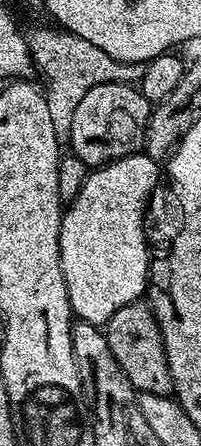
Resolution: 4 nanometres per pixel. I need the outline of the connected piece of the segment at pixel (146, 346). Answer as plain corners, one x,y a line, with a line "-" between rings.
147,301
131,302
126,304
126,308
118,308
118,312
110,316
106,333
114,360
118,360
122,372
126,372
130,384
136,391
142,394
171,395
173,393
164,337
156,314

